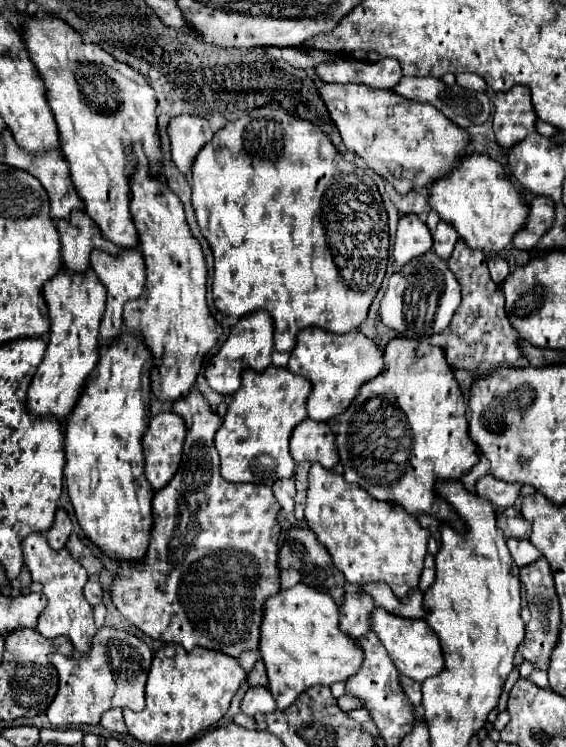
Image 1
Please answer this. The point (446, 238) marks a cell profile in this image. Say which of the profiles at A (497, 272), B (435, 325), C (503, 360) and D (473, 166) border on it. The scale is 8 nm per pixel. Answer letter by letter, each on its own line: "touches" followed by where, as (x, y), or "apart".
A: apart
B: touches (438, 255)
C: touches (453, 248)
D: touches (452, 226)

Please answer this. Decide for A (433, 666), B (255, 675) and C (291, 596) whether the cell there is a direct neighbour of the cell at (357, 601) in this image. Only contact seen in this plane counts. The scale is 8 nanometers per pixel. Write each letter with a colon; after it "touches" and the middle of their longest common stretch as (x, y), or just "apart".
A: touches (371, 620)
B: apart
C: touches (341, 628)

